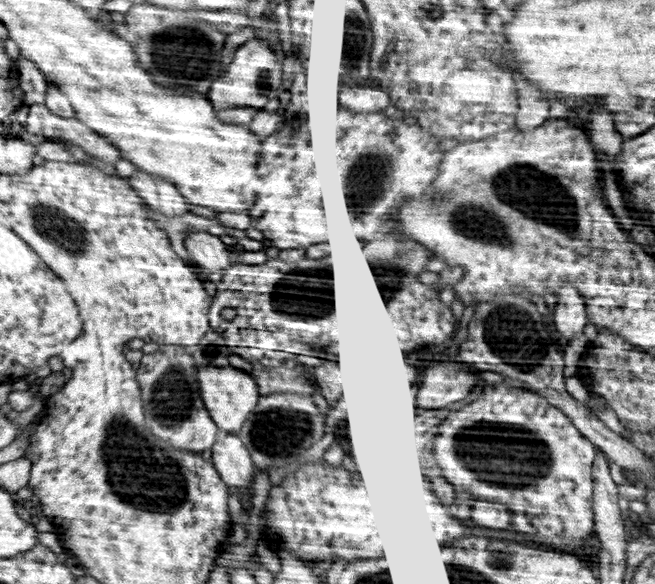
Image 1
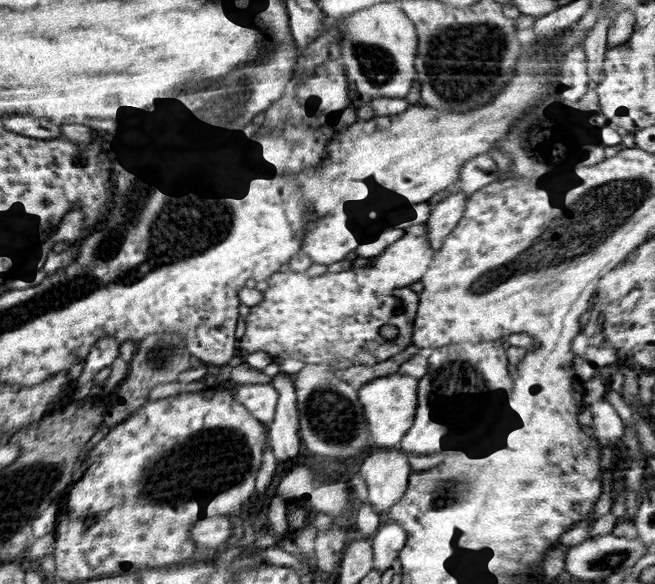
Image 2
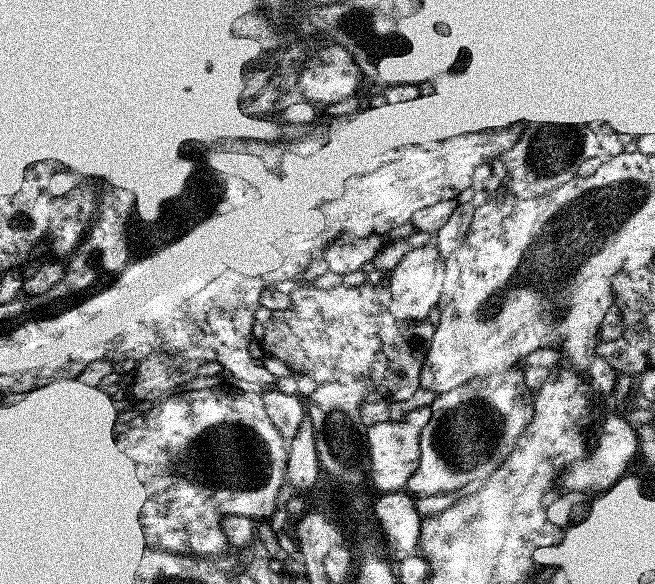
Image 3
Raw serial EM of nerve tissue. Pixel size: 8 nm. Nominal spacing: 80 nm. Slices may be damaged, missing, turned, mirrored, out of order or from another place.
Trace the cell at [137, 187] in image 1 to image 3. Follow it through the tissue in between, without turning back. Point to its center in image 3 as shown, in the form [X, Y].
[460, 223]

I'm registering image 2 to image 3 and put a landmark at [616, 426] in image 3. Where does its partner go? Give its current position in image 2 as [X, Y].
[598, 411]

